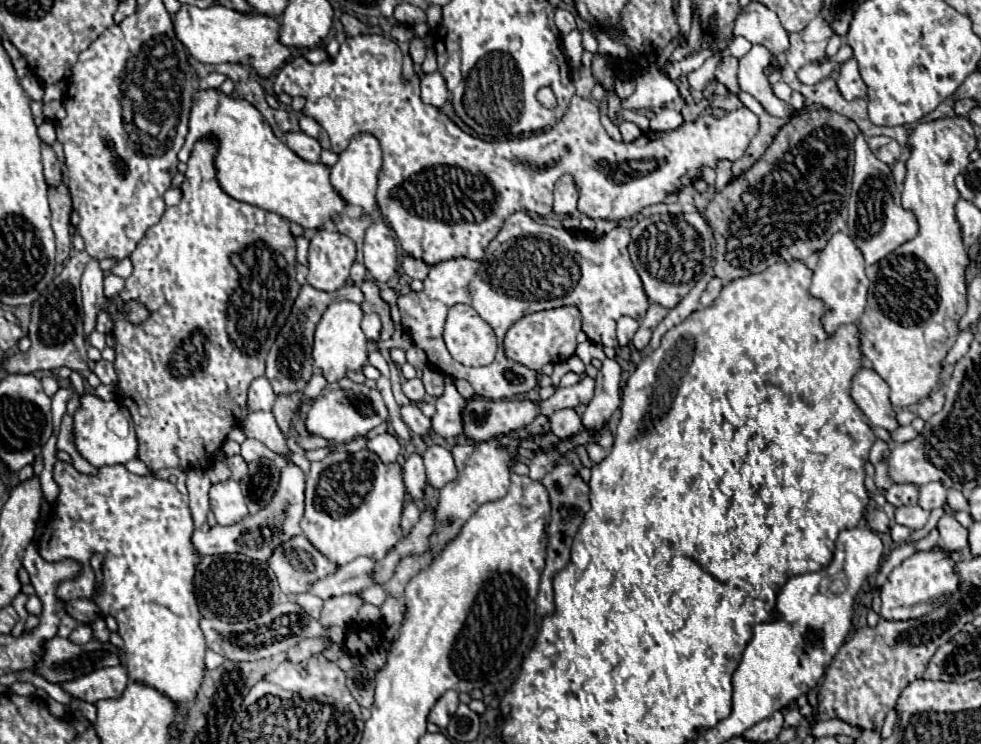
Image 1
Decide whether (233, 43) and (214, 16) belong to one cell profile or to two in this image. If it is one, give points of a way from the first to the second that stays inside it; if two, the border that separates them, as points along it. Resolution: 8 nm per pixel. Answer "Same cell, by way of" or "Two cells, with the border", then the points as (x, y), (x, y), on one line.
Same cell, by way of (233, 39)

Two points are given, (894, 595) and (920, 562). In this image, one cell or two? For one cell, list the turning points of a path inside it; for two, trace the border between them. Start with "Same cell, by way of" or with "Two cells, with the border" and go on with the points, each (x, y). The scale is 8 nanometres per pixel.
Same cell, by way of (906, 581)

